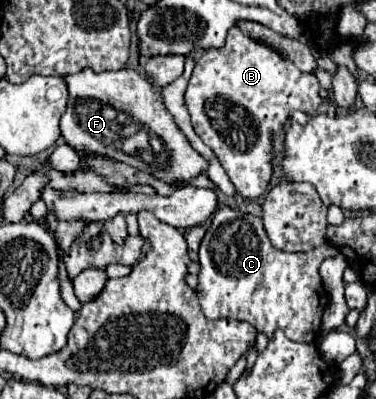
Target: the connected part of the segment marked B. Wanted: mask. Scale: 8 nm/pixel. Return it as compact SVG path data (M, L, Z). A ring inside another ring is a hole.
M232 26L222 48L206 50L184 94L192 116L194 132L218 156L222 168L236 186L236 194L246 200L260 198L272 176L272 132L278 132L294 110L314 116L322 104L314 74L298 70L270 46L264 46Z

